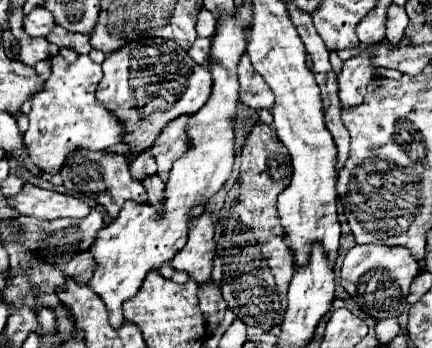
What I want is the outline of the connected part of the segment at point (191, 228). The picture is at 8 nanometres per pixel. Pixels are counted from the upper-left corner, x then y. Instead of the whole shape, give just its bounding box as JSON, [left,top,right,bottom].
[170,213,216,285]

